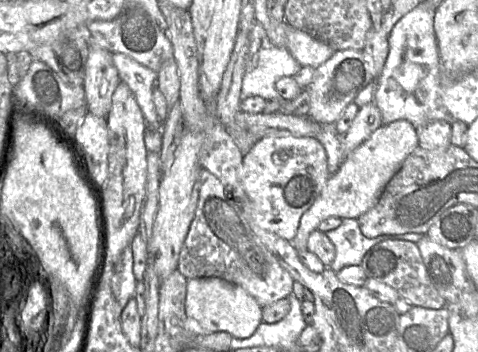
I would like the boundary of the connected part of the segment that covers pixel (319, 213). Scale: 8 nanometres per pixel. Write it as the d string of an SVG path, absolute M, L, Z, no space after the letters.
M396 120L378 128L366 141L349 153L338 170L329 176L320 195L302 215L296 236L291 241L296 252L303 251L310 233L328 217L355 218L378 202L386 185L401 168L408 155L419 146L417 128L407 120Z

